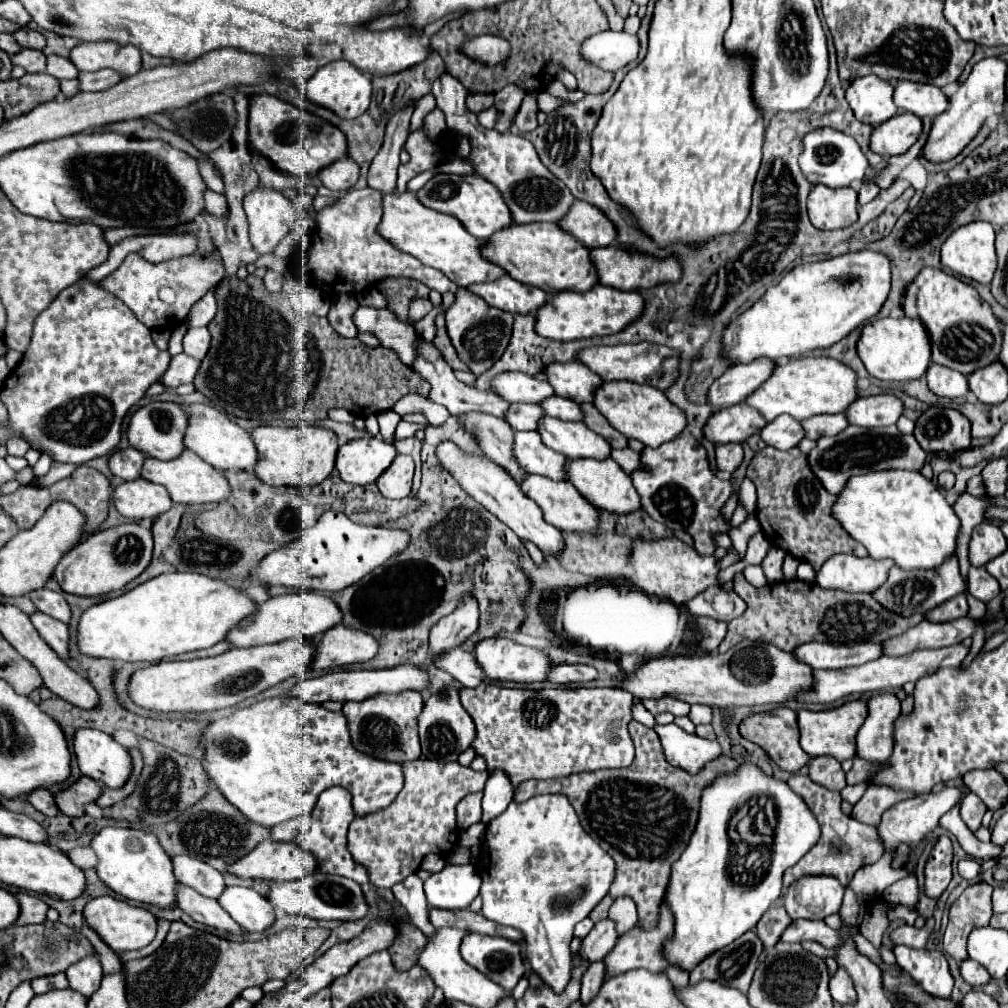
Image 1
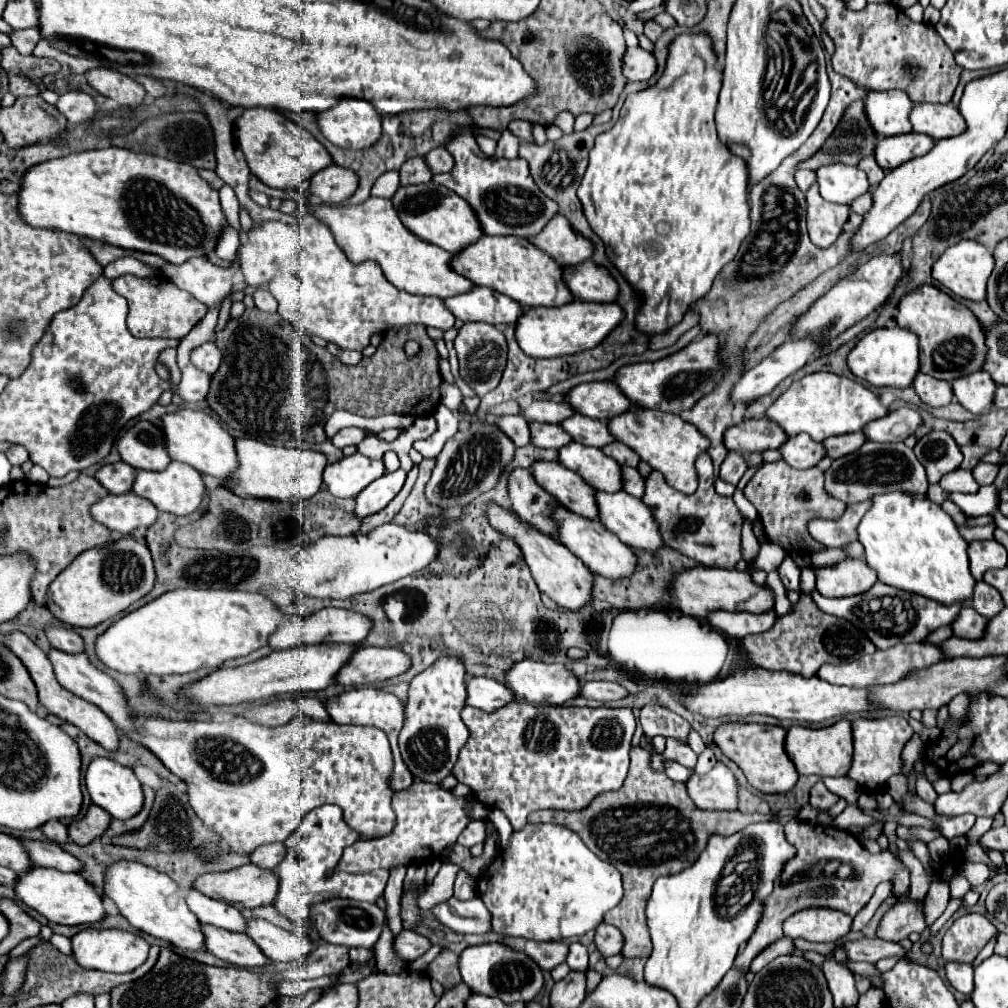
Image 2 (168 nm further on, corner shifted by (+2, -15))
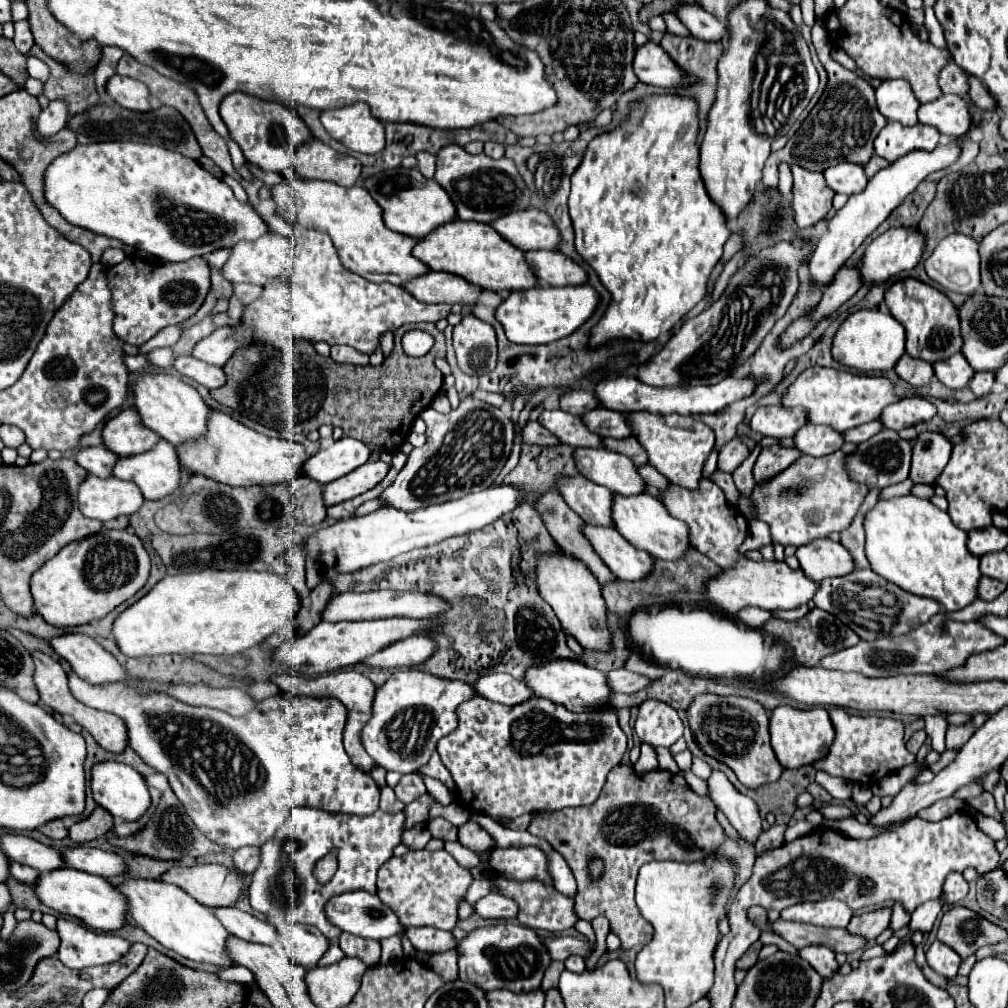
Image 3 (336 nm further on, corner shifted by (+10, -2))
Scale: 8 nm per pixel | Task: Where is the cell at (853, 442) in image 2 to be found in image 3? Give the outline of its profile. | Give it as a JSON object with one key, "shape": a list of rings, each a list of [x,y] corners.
{"shape":[[[876,420],[876,422],[868,422],[868,424],[864,424],[864,426],[858,426],[858,428],[854,428],[854,430],[844,432],[844,438],[846,438],[846,442],[858,444],[858,442],[866,442],[868,438],[876,436],[880,430],[884,430],[884,426],[882,426],[882,422]]]}

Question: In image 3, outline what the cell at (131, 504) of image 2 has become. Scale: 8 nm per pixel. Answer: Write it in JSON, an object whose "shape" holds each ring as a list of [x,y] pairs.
{"shape":[[[88,476],[78,488],[80,512],[86,518],[94,518],[100,522],[118,518],[122,514],[130,516],[142,506],[142,502],[144,498],[140,494],[140,488],[132,482],[118,480],[116,476]]]}

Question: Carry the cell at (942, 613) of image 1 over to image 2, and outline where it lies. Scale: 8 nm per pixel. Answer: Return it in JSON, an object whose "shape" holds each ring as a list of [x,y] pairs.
{"shape":[[[962,607],[960,615],[954,619],[950,625],[956,637],[966,637],[966,639],[980,639],[984,635],[988,619],[978,615],[972,607]]]}

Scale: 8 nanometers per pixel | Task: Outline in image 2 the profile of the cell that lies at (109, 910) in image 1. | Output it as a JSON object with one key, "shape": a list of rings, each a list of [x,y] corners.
{"shape":[[[88,927],[72,937],[72,951],[76,961],[86,969],[100,969],[112,973],[130,973],[140,967],[148,959],[150,945],[134,933],[120,931],[120,929],[96,929]]]}

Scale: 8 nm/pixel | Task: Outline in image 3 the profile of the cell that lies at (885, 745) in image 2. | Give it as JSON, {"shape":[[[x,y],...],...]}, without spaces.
{"shape":[[[842,708],[828,710],[836,738],[824,758],[814,762],[812,768],[824,770],[830,776],[838,776],[858,784],[876,784],[888,772],[912,764],[916,754],[906,750],[904,742],[904,724],[894,718],[878,718],[878,716],[852,716]]]}

